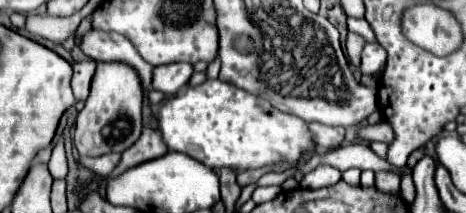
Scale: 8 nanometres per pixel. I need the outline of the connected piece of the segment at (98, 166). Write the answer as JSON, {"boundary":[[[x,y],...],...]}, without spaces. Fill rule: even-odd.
{"boundary":[[[104,154],[100,158],[80,158],[80,164],[94,170],[96,174],[108,176],[120,162],[120,154]]]}

